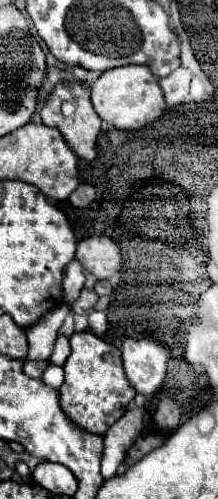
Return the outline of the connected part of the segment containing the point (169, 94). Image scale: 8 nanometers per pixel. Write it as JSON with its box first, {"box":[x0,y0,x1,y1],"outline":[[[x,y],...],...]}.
{"box":[159,66,191,106],"outline":[[[179,66],[175,72],[171,72],[165,78],[159,78],[159,86],[163,88],[165,94],[165,102],[169,106],[177,106],[185,100],[185,96],[189,94],[189,82],[191,82],[191,72],[185,70],[183,66]]]}

